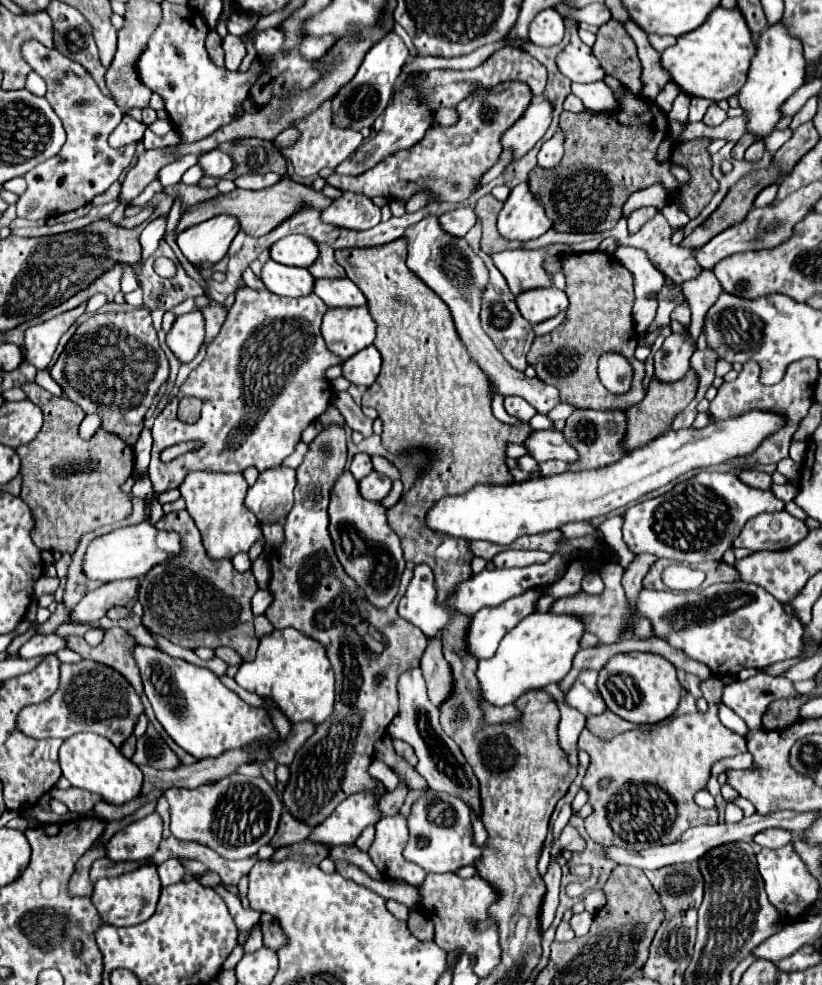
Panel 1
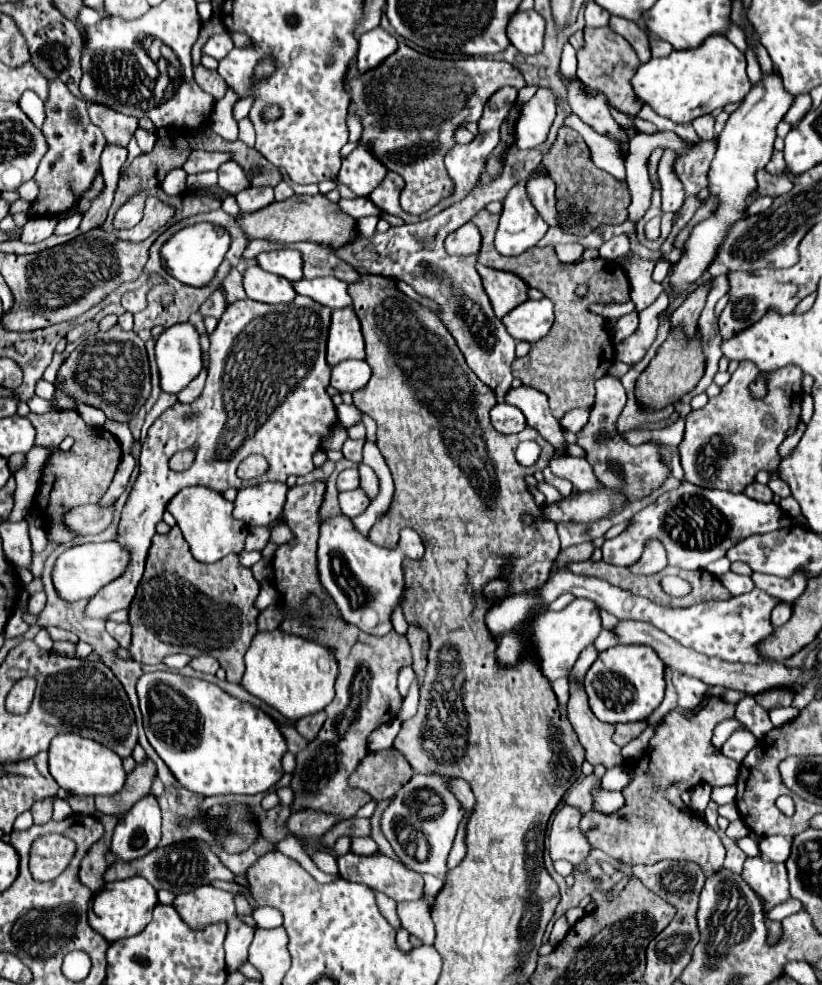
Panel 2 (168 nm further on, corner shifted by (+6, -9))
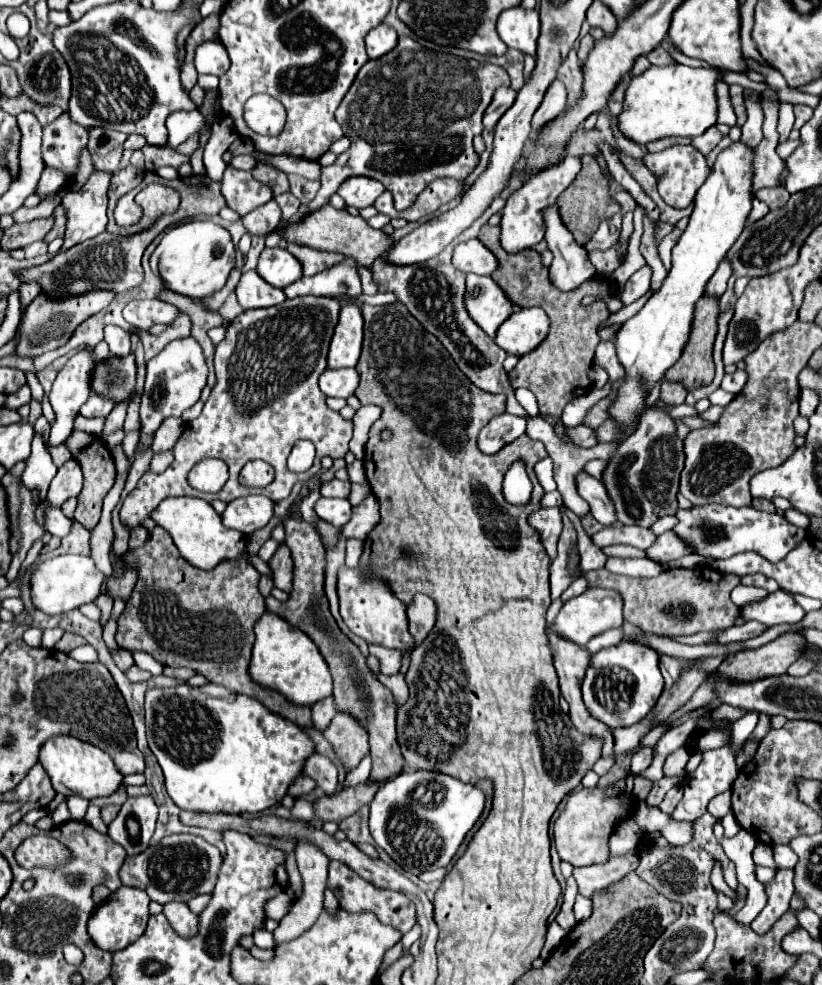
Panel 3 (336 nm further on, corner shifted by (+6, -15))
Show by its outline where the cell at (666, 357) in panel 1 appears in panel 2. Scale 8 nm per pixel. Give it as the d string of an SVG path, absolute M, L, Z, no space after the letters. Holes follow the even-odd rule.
M700 280L698 282L698 288L672 312L672 326L682 326L682 330L686 334L696 334L696 324L698 324L698 318L700 318L700 312L706 304L706 296L708 292L712 290L712 284L710 280Z

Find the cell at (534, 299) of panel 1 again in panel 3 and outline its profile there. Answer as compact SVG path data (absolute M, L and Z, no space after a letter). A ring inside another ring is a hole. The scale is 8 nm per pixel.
M522 308L514 312L496 332L496 344L508 354L532 352L550 330L548 314L542 308Z

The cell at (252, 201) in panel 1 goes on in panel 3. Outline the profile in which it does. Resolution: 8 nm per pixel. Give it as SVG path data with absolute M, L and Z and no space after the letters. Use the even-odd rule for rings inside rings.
M332 206L318 208L316 212L310 212L308 216L304 216L300 222L294 222L294 224L278 230L278 232L286 240L294 240L296 244L312 246L312 248L324 250L324 252L340 252L346 258L352 258L358 264L368 266L368 268L372 266L374 258L378 258L380 254L384 254L388 250L388 246L392 244L382 230L370 228L360 216L352 216L346 210L336 210Z

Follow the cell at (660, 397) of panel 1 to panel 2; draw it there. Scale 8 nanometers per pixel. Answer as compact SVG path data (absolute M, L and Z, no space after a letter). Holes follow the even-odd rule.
M670 328L666 342L660 346L660 350L652 358L650 366L638 378L636 396L648 408L664 408L666 404L672 404L672 402L680 400L684 394L688 394L690 390L694 390L694 386L700 382L700 378L704 374L704 368L706 366L704 366L700 332L696 332L692 338L688 338L680 328Z

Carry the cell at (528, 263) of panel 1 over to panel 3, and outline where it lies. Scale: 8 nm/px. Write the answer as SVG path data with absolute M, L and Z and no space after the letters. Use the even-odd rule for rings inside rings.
M466 276L466 308L474 322L494 336L498 326L512 314L514 304L500 292L500 286L490 276Z

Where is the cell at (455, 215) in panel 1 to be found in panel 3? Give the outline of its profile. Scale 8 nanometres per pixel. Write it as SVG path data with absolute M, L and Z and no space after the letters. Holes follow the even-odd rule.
M478 238L460 242L456 246L452 254L452 264L466 274L474 272L480 276L490 276L498 266L496 256Z

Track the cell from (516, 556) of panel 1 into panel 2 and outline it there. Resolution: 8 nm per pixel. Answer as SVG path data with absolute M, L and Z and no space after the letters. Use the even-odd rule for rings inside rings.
M582 542L582 544L576 544L576 546L570 546L566 550L560 552L558 560L564 560L564 562L580 562L580 560L590 560L594 552L594 544L592 542Z

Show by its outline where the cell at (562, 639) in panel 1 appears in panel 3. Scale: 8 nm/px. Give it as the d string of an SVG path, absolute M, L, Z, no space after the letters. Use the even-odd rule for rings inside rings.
M588 588L584 594L568 600L554 624L550 626L550 634L556 634L568 642L574 642L578 646L586 646L588 640L592 640L596 634L602 634L606 630L612 630L612 628L620 628L624 622L622 618L622 598L614 592L614 590L606 590L606 588Z

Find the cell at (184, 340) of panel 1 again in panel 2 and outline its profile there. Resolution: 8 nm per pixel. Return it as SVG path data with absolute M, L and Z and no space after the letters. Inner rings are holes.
M190 322L176 324L156 340L156 364L160 372L160 390L178 394L202 370L200 334Z

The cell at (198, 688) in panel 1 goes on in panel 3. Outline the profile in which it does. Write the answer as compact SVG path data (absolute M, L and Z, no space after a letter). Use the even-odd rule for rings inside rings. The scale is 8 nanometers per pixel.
M178 684L174 688L148 688L146 692L146 736L148 736L148 744L152 754L156 756L158 764L164 770L164 778L166 778L166 790L170 794L170 798L174 800L176 806L180 806L182 810L202 810L202 812L232 812L232 814L258 814L270 806L274 806L276 802L280 802L290 786L290 782L302 772L302 764L304 760L314 752L314 742L290 720L284 720L282 716L270 712L268 708L264 708L258 700L244 696L244 694L234 694L228 688L216 686L216 684L206 684L206 686L190 686L190 684Z

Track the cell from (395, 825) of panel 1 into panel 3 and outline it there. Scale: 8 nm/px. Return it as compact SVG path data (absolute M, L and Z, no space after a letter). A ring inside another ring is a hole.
M338 860L330 862L330 872L328 872L328 888L332 888L338 896L338 902L344 910L348 912L364 912L370 910L374 912L382 924L388 924L396 930L400 930L402 934L406 934L414 924L416 924L416 912L414 912L414 904L412 900L408 900L404 894L390 890L390 888L376 888L374 884L368 884L368 880L356 876L356 872L352 872L352 868L348 868L346 864L340 864Z

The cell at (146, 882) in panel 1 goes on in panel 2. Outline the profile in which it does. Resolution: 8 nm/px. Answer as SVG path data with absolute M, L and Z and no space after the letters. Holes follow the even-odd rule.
M140 876L118 880L118 882L108 882L104 884L102 890L94 892L92 910L88 910L88 922L108 942L116 942L116 940L130 938L142 932L146 924L152 920L152 910L156 904L158 904L156 890Z

